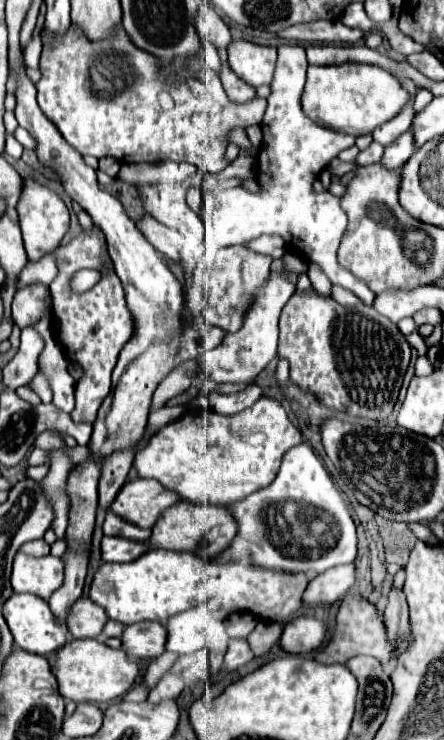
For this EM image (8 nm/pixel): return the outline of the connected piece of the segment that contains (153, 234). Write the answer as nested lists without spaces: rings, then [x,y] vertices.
[[[145,216],[141,222],[137,222],[137,228],[143,232],[143,236],[167,258],[179,260],[179,234],[163,224],[159,224],[155,218]]]

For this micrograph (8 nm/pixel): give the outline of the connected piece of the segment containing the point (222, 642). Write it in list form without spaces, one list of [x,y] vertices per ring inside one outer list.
[[[197,606],[193,610],[181,612],[167,620],[167,650],[175,654],[193,654],[207,648],[209,652],[225,654],[227,632],[221,622],[217,622],[207,606]]]

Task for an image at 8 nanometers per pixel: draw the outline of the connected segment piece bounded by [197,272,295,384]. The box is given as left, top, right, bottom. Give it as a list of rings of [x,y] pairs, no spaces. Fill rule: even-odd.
[[[271,272],[267,284],[259,292],[261,294],[257,294],[253,306],[245,314],[245,322],[243,322],[241,330],[235,334],[227,334],[217,348],[199,356],[201,372],[199,372],[197,382],[203,382],[203,380],[213,380],[217,384],[253,382],[257,378],[257,374],[267,366],[267,362],[277,354],[277,336],[279,336],[277,320],[279,320],[281,308],[293,296],[295,286],[289,282],[289,278],[283,272]]]

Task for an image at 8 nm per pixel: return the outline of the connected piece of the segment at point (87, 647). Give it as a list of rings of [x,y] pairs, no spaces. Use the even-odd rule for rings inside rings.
[[[85,638],[71,640],[61,650],[57,650],[51,662],[53,672],[59,682],[59,692],[63,698],[73,702],[111,702],[129,692],[139,676],[139,662],[131,660],[125,650],[113,650],[103,642]]]

